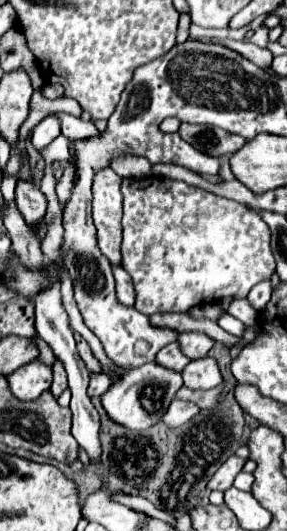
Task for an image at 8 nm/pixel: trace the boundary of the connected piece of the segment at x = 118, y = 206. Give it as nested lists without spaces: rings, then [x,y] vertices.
[[[102,169],[94,175],[92,185],[92,215],[98,231],[98,249],[112,261],[120,263],[120,243],[122,243],[122,195],[120,181],[114,171]]]

